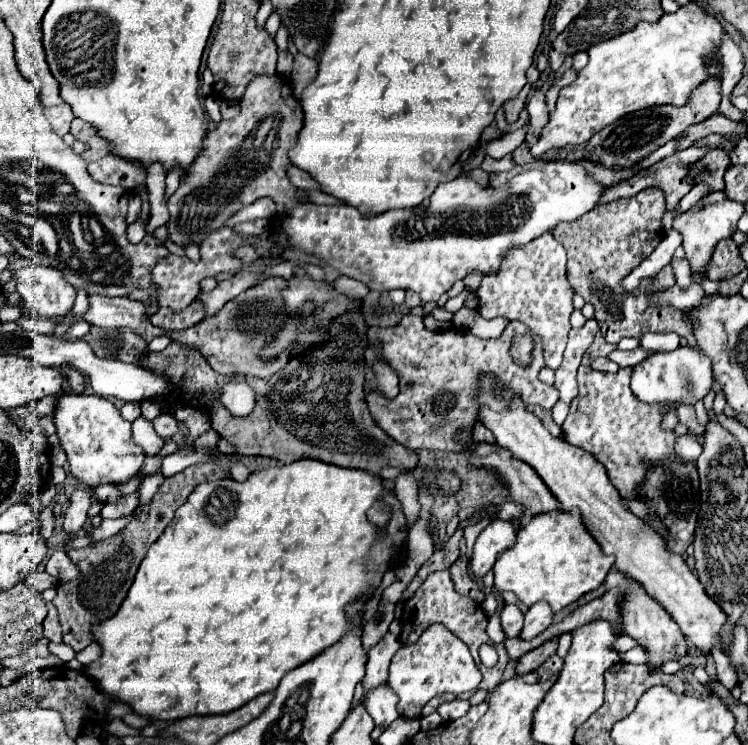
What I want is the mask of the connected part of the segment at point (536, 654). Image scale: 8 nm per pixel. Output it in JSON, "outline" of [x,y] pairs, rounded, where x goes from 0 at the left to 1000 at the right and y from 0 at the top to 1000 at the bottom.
{"outline":[[[735,859],[730,864],[725,864],[722,870],[717,872],[709,872],[706,878],[701,878],[693,891],[690,891],[690,905],[693,907],[701,907],[703,902],[711,902],[717,899],[722,891],[727,891],[738,878],[743,878],[743,870],[746,870],[746,859]]]}

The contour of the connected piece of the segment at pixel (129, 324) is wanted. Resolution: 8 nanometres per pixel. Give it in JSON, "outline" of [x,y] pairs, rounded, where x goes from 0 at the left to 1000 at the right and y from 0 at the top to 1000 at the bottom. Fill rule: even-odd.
{"outline":[[[118,397],[118,416],[110,427],[134,440],[174,440],[195,459],[219,451],[219,443],[203,438],[198,424],[193,424],[193,408],[171,400]]]}

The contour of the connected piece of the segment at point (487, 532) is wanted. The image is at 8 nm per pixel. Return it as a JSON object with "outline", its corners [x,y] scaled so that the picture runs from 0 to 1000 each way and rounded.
{"outline":[[[660,695],[642,714],[642,719],[634,730],[634,746],[628,754],[631,770],[644,776],[650,768],[655,768],[666,744],[684,736],[684,730],[690,728],[690,714],[693,714],[693,709],[687,706],[687,701]]]}

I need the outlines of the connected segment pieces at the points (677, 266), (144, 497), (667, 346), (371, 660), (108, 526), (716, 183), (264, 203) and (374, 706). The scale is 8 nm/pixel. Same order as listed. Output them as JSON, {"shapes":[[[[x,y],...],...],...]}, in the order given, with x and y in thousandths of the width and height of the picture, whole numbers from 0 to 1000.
{"shapes":[[[[908,330],[906,336],[901,338],[898,344],[898,360],[901,360],[901,368],[904,368],[904,381],[909,387],[920,387],[925,381],[925,373],[922,373],[922,354],[916,342],[916,337],[912,330]]],[[[206,636],[206,639],[193,639],[190,650],[187,650],[187,677],[195,677],[198,671],[203,671],[206,660],[211,658],[211,652],[219,647],[217,636]]],[[[866,446],[866,451],[858,451],[858,467],[872,470],[872,472],[890,472],[890,470],[904,470],[909,459],[909,451],[901,446]]],[[[516,848],[511,859],[492,872],[492,891],[489,891],[489,907],[487,907],[487,926],[497,921],[508,921],[519,913],[519,894],[529,872],[535,870],[532,854]]],[[[174,695],[136,698],[134,706],[120,706],[120,709],[118,709],[118,722],[126,725],[126,728],[131,728],[131,725],[142,725],[142,722],[158,717],[158,714],[166,709],[166,703],[171,703],[171,698],[174,698]]],[[[952,201],[949,207],[941,209],[941,215],[936,215],[922,228],[922,234],[930,239],[930,244],[944,242],[952,250],[952,258],[955,258],[955,255],[968,255],[968,231],[976,223],[979,223],[979,215],[971,204],[965,204],[965,201],[955,204]]],[[[348,266],[348,268],[342,268],[340,274],[324,279],[324,282],[321,282],[318,287],[313,287],[307,295],[302,295],[299,303],[307,303],[307,306],[310,306],[310,303],[318,301],[318,298],[329,298],[329,295],[340,295],[340,293],[358,293],[369,279],[372,279],[372,277],[366,274],[366,268],[361,268],[361,266]]],[[[516,918],[508,923],[492,926],[487,937],[489,956],[497,961],[503,974],[513,974],[513,977],[521,974],[532,964],[529,945],[532,945],[532,934]]]]}

